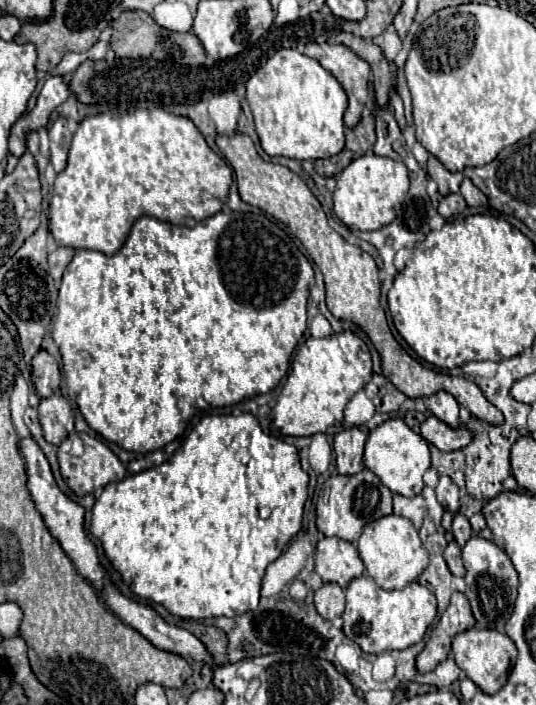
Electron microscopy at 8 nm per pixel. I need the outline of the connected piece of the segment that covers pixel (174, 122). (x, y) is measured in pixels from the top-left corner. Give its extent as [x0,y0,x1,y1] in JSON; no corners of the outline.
[49,105,231,254]

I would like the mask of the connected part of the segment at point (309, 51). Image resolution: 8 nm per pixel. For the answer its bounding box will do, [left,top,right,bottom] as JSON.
[305,44,369,126]

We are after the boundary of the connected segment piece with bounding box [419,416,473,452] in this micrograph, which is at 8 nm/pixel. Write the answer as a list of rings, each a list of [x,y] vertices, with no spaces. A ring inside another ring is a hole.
[[[427,416],[419,428],[421,428],[421,436],[443,452],[465,448],[465,444],[469,444],[469,436],[473,436],[467,428],[463,426],[457,430],[449,428],[445,422],[437,420],[435,416]]]

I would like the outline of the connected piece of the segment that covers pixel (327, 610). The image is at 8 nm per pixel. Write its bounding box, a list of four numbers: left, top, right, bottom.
[315,584,345,620]

